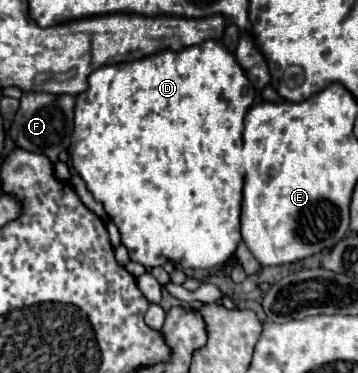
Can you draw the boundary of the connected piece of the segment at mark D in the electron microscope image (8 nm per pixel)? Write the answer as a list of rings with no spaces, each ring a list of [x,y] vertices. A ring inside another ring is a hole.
[[[206,40],[202,44],[184,48],[180,52],[166,50],[134,62],[110,64],[94,70],[88,76],[88,90],[78,94],[74,110],[74,132],[68,148],[72,166],[84,178],[92,196],[104,204],[104,210],[118,226],[122,244],[128,248],[130,260],[142,266],[164,266],[166,262],[180,264],[182,268],[202,268],[210,270],[218,264],[224,264],[236,250],[240,242],[240,202],[242,202],[242,184],[244,184],[244,164],[242,164],[242,130],[244,114],[254,102],[254,86],[246,80],[246,72],[238,64],[236,56],[218,40]]]

